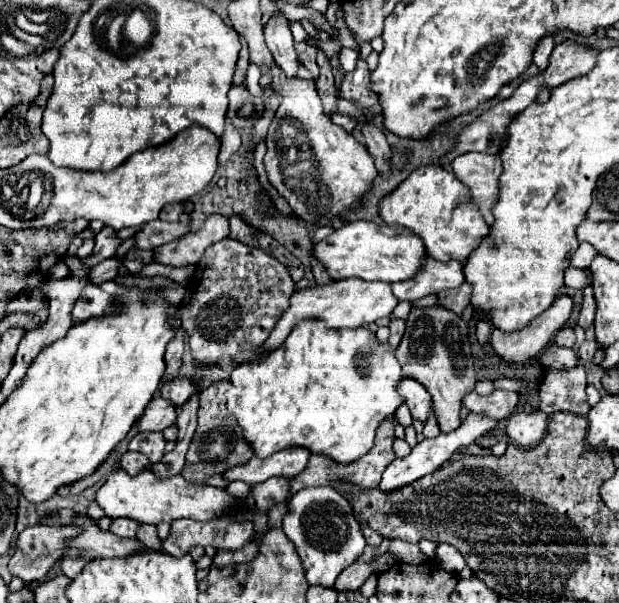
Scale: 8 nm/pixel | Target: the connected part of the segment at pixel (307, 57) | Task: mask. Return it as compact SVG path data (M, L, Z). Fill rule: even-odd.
M308 41L308 43L296 43L296 51L298 51L298 59L302 59L302 63L310 69L312 79L318 81L320 69L318 69L318 65L316 65L316 47L310 45L310 41Z

